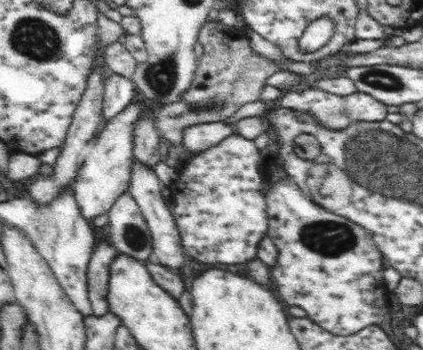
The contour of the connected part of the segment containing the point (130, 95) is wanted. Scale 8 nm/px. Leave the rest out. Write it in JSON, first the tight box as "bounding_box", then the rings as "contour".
{"bounding_box":[102,74,138,121],"contour":[[[113,74],[104,86],[102,112],[105,121],[112,120],[138,98],[135,83],[121,74]]]}

